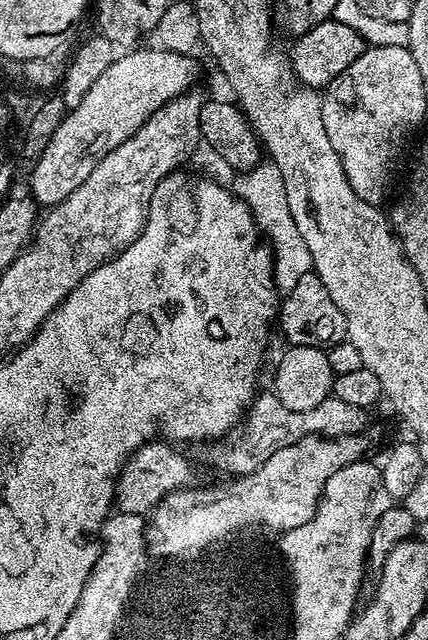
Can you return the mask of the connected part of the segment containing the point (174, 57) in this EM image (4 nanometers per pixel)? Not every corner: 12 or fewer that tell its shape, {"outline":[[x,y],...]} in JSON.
{"outline":[[191,54],[117,56],[31,164],[55,207],[162,105],[195,86]]}

